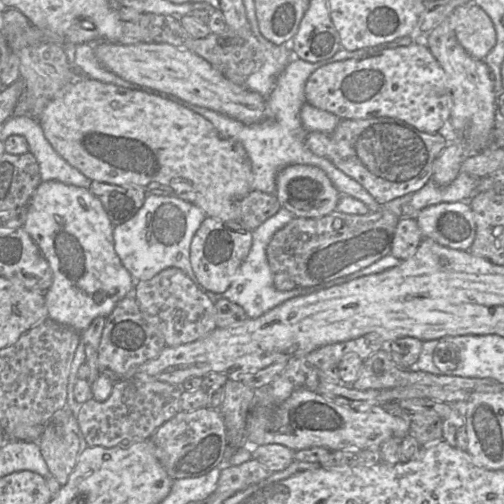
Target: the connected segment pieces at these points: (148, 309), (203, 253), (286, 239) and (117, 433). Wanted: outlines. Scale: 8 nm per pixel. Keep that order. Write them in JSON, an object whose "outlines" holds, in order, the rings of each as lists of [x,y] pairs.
{"outlines":[[[[169,267],[146,281],[136,281],[132,295],[144,319],[163,336],[167,347],[194,342],[217,328],[215,303],[181,269]]],[[[206,217],[190,245],[190,263],[201,287],[213,293],[225,292],[245,261],[252,246],[252,231],[235,221],[222,222]]],[[[380,208],[365,215],[334,210],[319,218],[294,218],[278,230],[266,248],[271,271],[287,273],[296,287],[306,288],[353,274],[391,253],[401,217]]],[[[138,377],[114,382],[112,392],[104,402],[91,398],[77,408],[77,423],[88,447],[112,448],[128,446],[150,437],[165,422],[181,411],[180,385]]]]}

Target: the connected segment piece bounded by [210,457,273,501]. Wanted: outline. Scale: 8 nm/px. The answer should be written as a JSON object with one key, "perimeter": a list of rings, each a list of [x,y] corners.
{"perimeter":[[[252,457],[238,466],[226,466],[221,471],[217,488],[210,498],[224,501],[237,492],[266,480],[272,473],[266,466]]]}

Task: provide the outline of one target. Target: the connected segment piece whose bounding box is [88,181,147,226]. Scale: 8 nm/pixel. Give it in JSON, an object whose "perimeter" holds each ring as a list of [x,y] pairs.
{"perimeter":[[[92,181],[88,190],[102,203],[114,226],[131,219],[142,207],[146,192],[138,186],[122,186]]]}

